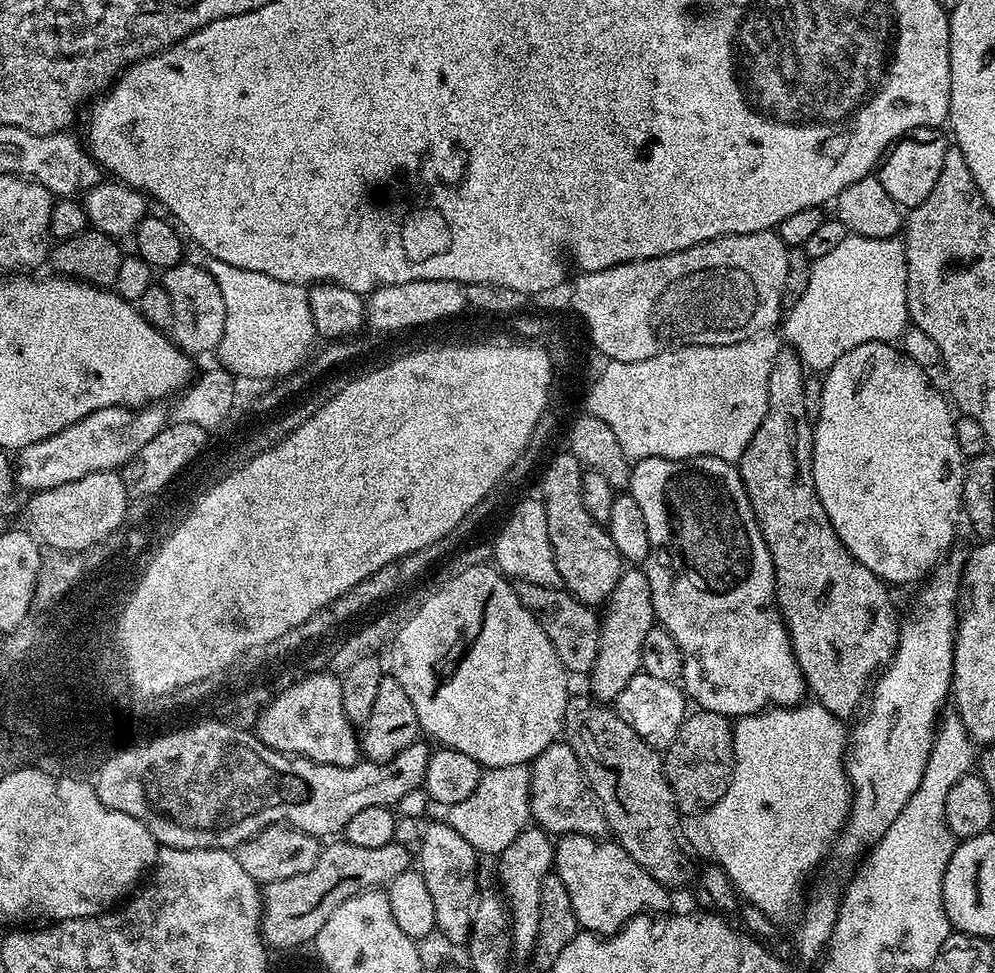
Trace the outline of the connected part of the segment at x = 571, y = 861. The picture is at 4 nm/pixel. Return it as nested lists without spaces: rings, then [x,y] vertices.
[[[564,834],[555,841],[554,847],[554,874],[566,885],[577,925],[583,931],[611,934],[623,928],[633,916],[669,911],[669,889],[638,866],[638,862],[634,862],[634,858],[630,858],[630,854],[611,839]]]

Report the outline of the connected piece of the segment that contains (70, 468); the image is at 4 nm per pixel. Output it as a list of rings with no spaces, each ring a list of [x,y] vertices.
[[[145,406],[143,408],[99,408],[94,414],[71,424],[66,430],[54,434],[50,438],[38,441],[25,448],[19,449],[14,456],[14,473],[17,485],[25,493],[50,490],[54,486],[66,486],[66,482],[78,482],[78,478],[86,478],[86,474],[95,472],[110,472],[120,470],[129,460],[135,458],[138,450],[150,442],[166,427],[166,412],[160,406]]]

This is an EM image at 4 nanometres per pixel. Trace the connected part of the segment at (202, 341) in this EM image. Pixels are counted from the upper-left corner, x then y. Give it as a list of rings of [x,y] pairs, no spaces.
[[[181,262],[162,272],[162,283],[166,294],[170,294],[170,302],[174,302],[174,326],[170,329],[171,339],[189,357],[204,356],[207,352],[215,353],[222,342],[222,330],[226,330],[226,302],[222,302],[222,290],[218,290],[218,282],[205,270],[203,263],[187,264]]]

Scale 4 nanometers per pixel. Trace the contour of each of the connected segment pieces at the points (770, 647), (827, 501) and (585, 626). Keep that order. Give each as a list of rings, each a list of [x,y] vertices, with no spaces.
[[[651,456],[632,464],[632,477],[628,488],[634,502],[638,502],[642,515],[646,517],[646,531],[650,534],[650,554],[646,561],[646,571],[650,582],[650,594],[654,602],[656,624],[665,628],[674,638],[674,642],[678,642],[678,650],[682,650],[684,655],[682,688],[687,699],[691,703],[693,700],[697,709],[722,714],[729,718],[752,716],[755,712],[763,712],[765,709],[790,708],[801,703],[806,696],[804,675],[794,658],[788,628],[784,625],[784,619],[780,617],[779,608],[776,607],[776,579],[770,550],[766,550],[762,530],[754,518],[754,510],[750,506],[750,498],[744,489],[737,465],[719,460],[714,456],[698,456],[688,460],[667,460]]]
[[[875,340],[862,342],[862,346],[854,346],[834,366],[827,369],[823,377],[822,410],[814,420],[814,435],[812,437],[812,477],[814,486],[818,490],[818,498],[838,534],[838,538],[850,550],[850,554],[866,570],[880,577],[885,584],[912,584],[923,581],[941,563],[944,551],[952,544],[956,536],[956,519],[962,516],[962,501],[964,498],[964,470],[966,458],[958,450],[958,438],[954,438],[954,412],[949,401],[928,381],[929,373],[917,366],[908,357],[908,353],[901,350],[895,343]]]
[[[521,580],[515,585],[515,589],[522,606],[526,606],[526,610],[530,610],[530,614],[534,614],[538,626],[542,626],[542,630],[546,630],[546,638],[550,638],[564,669],[572,674],[575,672],[591,673],[600,641],[600,622],[597,609],[583,604],[579,598],[563,587],[547,588],[538,586],[534,582]]]

